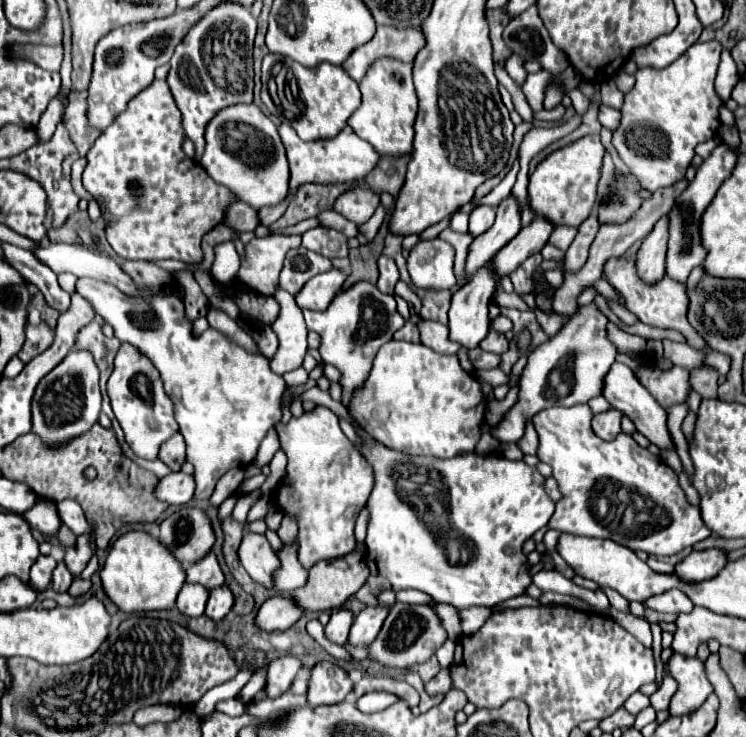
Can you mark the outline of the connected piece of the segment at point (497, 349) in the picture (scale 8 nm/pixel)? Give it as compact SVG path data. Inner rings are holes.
M489 329L489 335L479 343L479 347L481 347L481 349L485 349L485 351L493 351L493 353L501 355L501 353L505 353L505 351L507 351L509 341L507 341L507 337L505 337L503 333L497 333L497 331Z

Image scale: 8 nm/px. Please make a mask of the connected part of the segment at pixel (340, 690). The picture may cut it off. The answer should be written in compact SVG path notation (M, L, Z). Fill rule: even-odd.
M329 661L317 663L313 667L307 691L309 705L317 707L317 705L341 703L349 691L353 691L353 683L341 667Z

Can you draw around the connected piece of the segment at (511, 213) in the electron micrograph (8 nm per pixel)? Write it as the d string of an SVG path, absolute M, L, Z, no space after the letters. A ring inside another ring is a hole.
M507 195L499 205L497 205L497 219L491 229L475 237L469 257L467 257L467 275L469 279L473 273L485 265L491 257L497 255L499 249L503 249L517 233L521 231L521 205L513 195Z

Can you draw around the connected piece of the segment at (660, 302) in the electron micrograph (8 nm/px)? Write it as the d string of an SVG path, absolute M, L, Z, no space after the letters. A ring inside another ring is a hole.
M611 259L609 265L605 265L605 277L609 279L609 283L621 291L621 295L625 297L625 307L645 325L651 325L651 327L659 327L659 329L675 329L679 333L685 335L687 343L698 350L702 350L705 346L705 342L702 337L693 331L687 323L687 293L685 293L685 287L673 279L669 279L667 275L657 283L657 285L645 285L637 273L635 273L635 261L621 261L621 259Z

